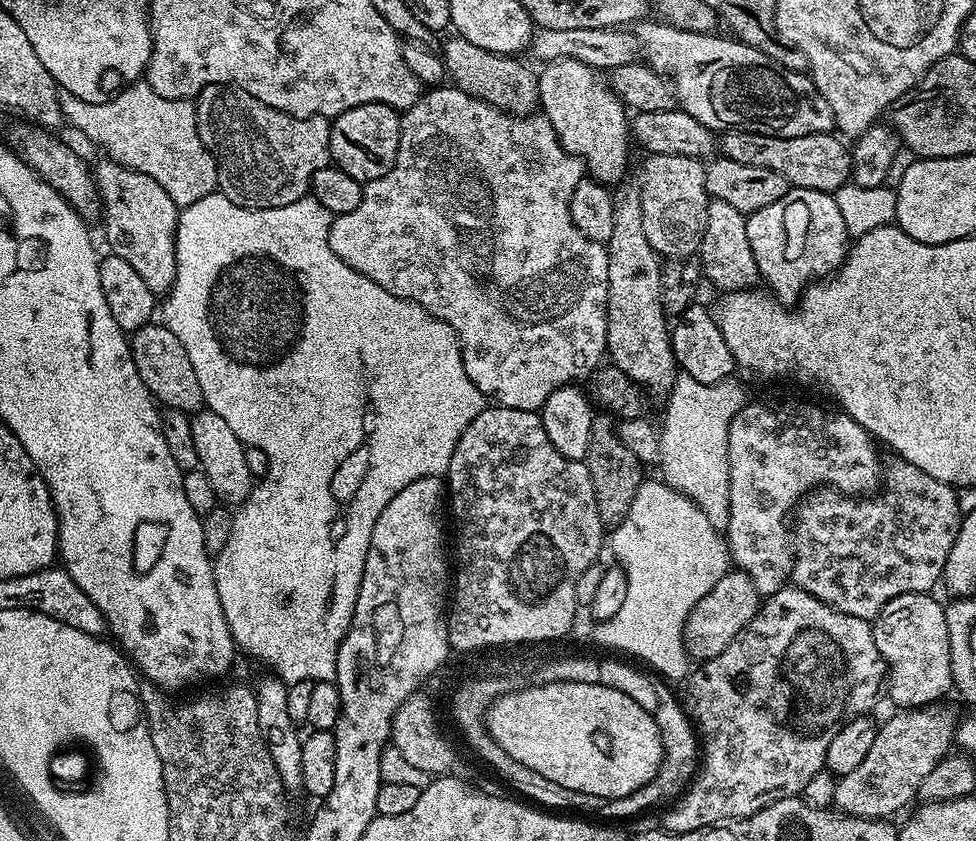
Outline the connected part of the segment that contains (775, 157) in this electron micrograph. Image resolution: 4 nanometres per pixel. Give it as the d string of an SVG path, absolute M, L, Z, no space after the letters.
M729 128L723 135L718 140L723 159L774 170L774 174L782 174L782 178L786 178L793 188L809 188L834 194L843 184L849 183L852 174L852 154L849 145L844 145L845 141L832 132L802 134L798 138L778 138Z

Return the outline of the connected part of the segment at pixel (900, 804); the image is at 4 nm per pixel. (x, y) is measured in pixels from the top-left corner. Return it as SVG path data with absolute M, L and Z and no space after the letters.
M925 706L897 711L897 716L879 725L874 746L866 750L866 758L850 774L836 781L832 804L846 816L867 820L892 818L913 799L917 799L926 774L949 755L951 744L958 736L958 719L944 706Z

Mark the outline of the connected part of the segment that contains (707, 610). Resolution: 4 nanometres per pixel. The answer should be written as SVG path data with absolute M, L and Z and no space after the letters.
M729 570L714 586L714 590L710 590L710 594L706 594L706 598L702 598L696 603L694 610L688 615L688 621L684 623L684 646L688 649L689 657L693 661L703 662L722 654L722 650L726 650L726 646L730 646L730 642L734 642L734 638L741 630L756 617L756 611L759 610L762 603L761 589L758 584L757 588L755 582L746 573Z

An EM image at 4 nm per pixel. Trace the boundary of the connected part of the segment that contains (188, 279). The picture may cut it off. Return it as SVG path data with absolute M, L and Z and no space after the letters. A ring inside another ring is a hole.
M218 190L206 198L198 198L198 202L188 204L179 213L176 222L176 277L162 300L162 323L175 334L178 342L182 342L182 346L186 346L194 374L198 374L198 386L202 386L207 411L226 418L230 430L234 430L245 445L261 448L269 458L269 472L253 483L252 493L235 509L230 542L226 542L226 546L215 556L214 567L218 598L222 602L232 639L243 651L245 648L250 655L262 660L270 667L267 669L287 685L304 680L335 681L336 655L348 633L354 606L358 602L374 522L378 522L382 510L390 498L398 494L398 490L406 490L406 486L410 486L410 482L418 482L418 478L443 477L447 473L458 438L462 438L466 426L470 426L470 422L474 422L486 406L482 390L478 390L466 374L464 354L454 329L441 326L420 304L390 294L390 290L384 290L378 282L346 266L346 262L342 262L342 258L338 258L328 245L328 227L333 219L332 212L310 194L298 202L290 202L290 206L277 208L243 208L230 202L230 198ZM288 464L308 464L308 468L288 468Z

